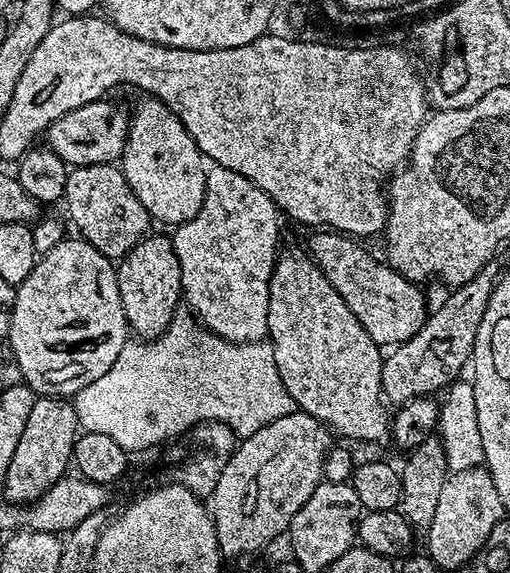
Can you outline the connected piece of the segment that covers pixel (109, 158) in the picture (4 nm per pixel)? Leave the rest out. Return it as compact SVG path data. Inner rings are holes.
M100 99L93 103L85 103L85 107L77 107L77 111L69 111L69 115L61 115L47 129L46 144L68 167L81 165L110 165L118 162L127 146L128 110L114 105L111 99Z

